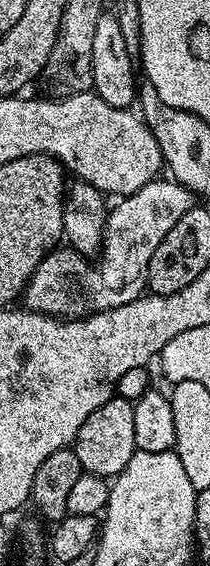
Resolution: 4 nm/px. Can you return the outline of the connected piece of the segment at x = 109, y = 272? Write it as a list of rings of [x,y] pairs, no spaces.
[[[157,180],[117,202],[120,203],[108,211],[102,253],[96,260],[100,262],[89,260],[71,248],[48,251],[24,287],[22,302],[27,309],[35,314],[50,314],[65,320],[86,318],[89,314],[130,304],[130,300],[145,293],[150,256],[154,256],[154,248],[162,244],[166,232],[170,232],[170,228],[192,210],[194,195],[181,183]]]

